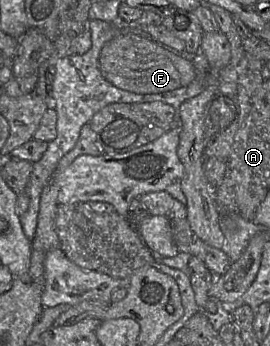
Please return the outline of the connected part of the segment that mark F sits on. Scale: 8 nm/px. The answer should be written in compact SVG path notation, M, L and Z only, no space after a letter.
M90 19L92 47L82 55L59 57L55 62L55 79L52 89L52 106L57 113L57 137L48 143L48 148L40 161L33 163L26 193L30 203L28 210L20 216L22 229L32 241L36 235L38 213L43 189L52 180L59 161L77 144L82 128L89 124L96 113L114 103L149 103L163 102L179 110L187 100L197 96L208 87L215 87L216 92L235 93L237 96L237 69L229 65L222 70L212 68L201 52L190 54L176 51L145 32L138 23L106 22Z

